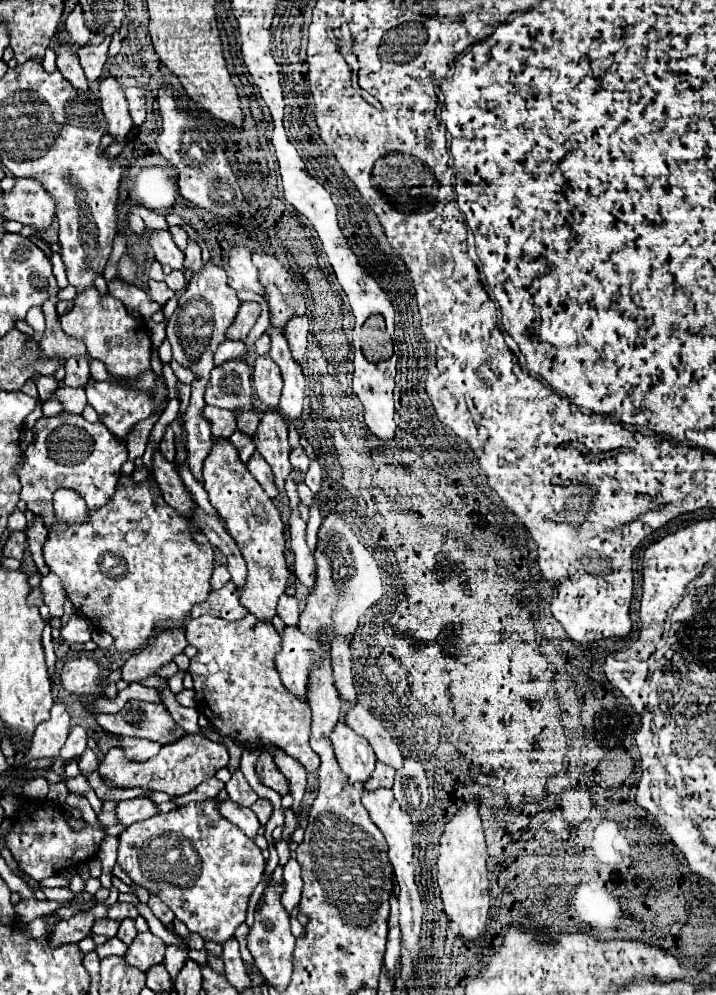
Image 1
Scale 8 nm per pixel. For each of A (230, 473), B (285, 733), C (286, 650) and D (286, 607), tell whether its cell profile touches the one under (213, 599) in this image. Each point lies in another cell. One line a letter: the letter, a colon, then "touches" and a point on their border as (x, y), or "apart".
A: touches (241, 602)
B: touches (219, 617)
C: apart
D: apart

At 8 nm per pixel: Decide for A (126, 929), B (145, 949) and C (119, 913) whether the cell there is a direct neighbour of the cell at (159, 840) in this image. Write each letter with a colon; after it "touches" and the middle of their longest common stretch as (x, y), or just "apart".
A: apart
B: apart
C: apart

